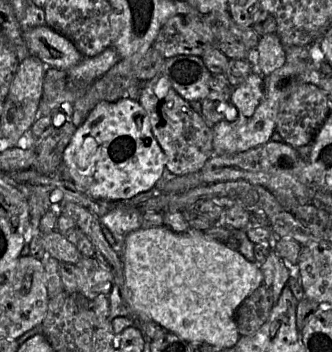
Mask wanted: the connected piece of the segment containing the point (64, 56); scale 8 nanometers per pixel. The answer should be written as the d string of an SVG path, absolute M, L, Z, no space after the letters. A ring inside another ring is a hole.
M47 25L37 26L26 30L24 32L24 38L27 42L30 53L38 57L46 67L68 70L78 64L84 57L69 38Z

